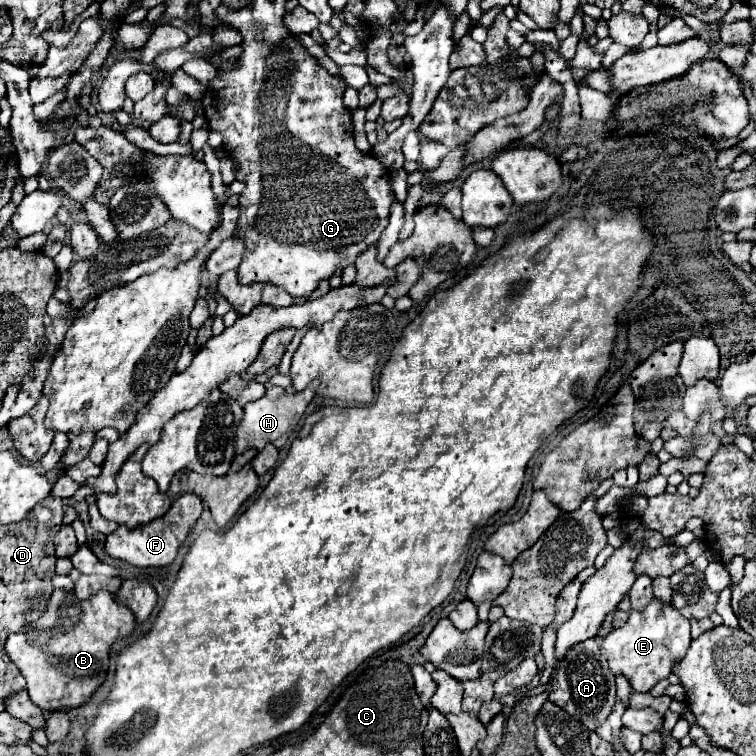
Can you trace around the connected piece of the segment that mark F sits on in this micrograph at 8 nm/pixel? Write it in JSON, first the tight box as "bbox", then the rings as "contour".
{"bbox":[106,494,202,568],"contour":[[[182,494],[172,502],[172,508],[166,516],[160,516],[152,520],[150,524],[144,524],[136,530],[128,530],[126,526],[118,526],[116,532],[108,534],[106,538],[106,554],[110,558],[124,560],[138,568],[164,568],[170,566],[178,554],[178,548],[184,544],[190,528],[196,524],[196,520],[202,514],[202,500],[196,494]]]}

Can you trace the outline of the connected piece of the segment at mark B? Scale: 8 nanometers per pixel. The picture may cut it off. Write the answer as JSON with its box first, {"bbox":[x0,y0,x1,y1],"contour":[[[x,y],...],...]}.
{"bbox":[6,590,136,712],"contour":[[[54,590],[46,614],[22,632],[10,634],[6,640],[6,652],[26,678],[26,690],[36,706],[44,712],[52,712],[52,708],[74,708],[86,704],[104,684],[110,648],[116,640],[128,638],[134,632],[134,626],[136,620],[132,610],[114,602],[114,596],[108,596],[104,590],[84,602],[78,602],[74,592]]]}

